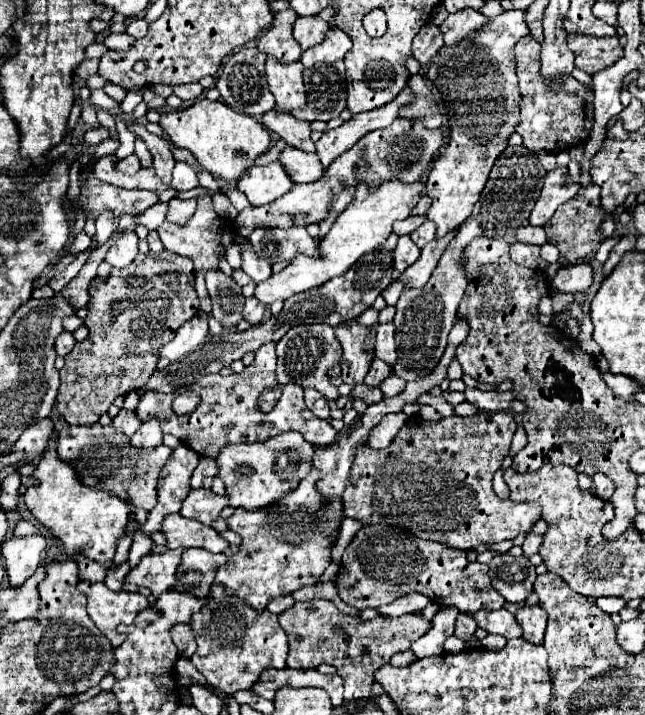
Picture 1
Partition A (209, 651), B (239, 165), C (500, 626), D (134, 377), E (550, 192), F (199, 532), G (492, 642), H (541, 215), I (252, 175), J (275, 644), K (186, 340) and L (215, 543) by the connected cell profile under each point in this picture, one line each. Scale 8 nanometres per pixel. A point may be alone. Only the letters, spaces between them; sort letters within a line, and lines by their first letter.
A J
B
C
D
E H
F L
G
I
K

